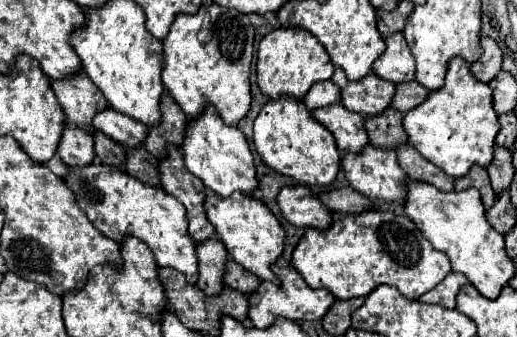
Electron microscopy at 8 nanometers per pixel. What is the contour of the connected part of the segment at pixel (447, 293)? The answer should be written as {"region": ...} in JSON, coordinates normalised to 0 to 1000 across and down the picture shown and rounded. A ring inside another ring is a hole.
{"region":[[[872,804],[849,846],[841,846],[834,864],[826,864],[822,875],[810,881],[810,893],[818,899],[841,899],[865,917],[880,917],[880,881],[888,869],[888,858],[903,840],[903,822],[892,810]]]}

